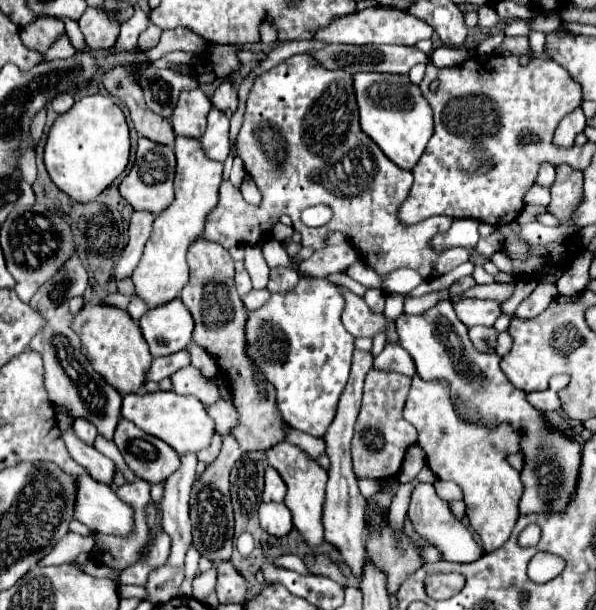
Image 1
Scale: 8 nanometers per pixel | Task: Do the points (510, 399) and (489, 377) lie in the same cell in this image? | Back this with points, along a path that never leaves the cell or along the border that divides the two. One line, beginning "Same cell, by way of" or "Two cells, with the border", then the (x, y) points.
Same cell, by way of (509, 401)

